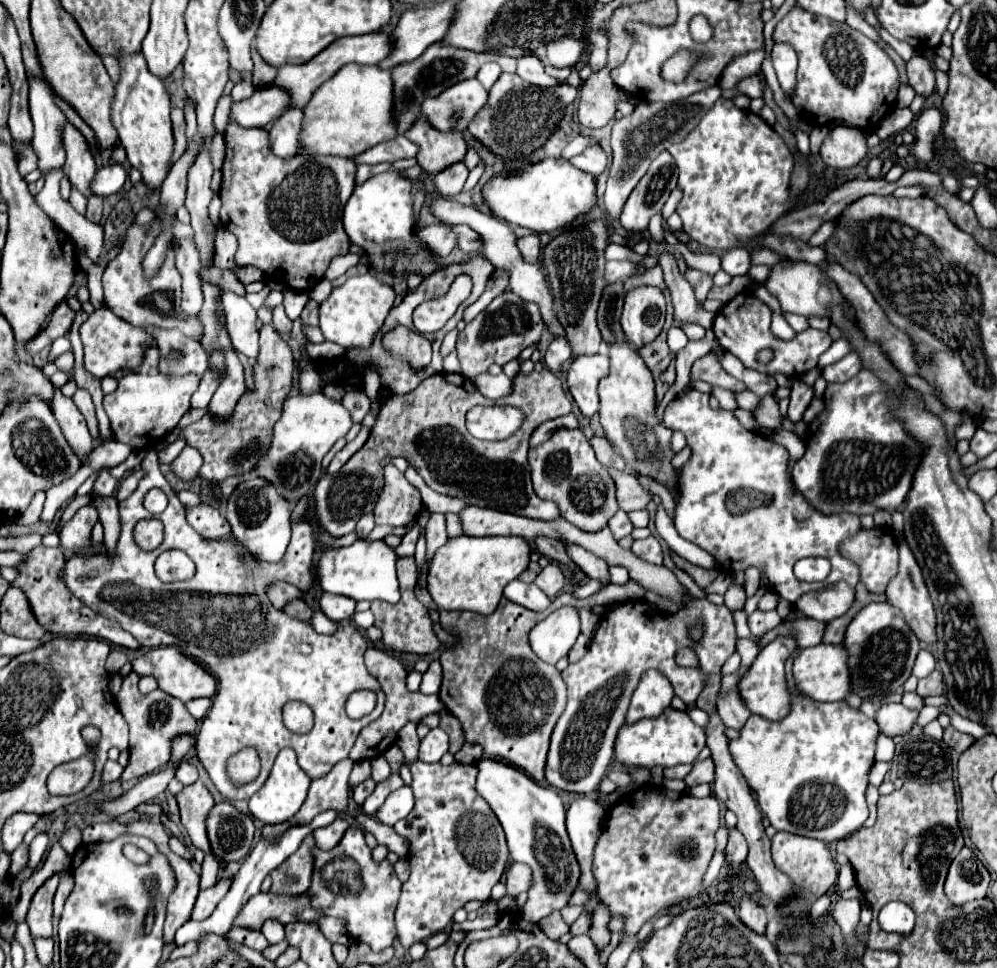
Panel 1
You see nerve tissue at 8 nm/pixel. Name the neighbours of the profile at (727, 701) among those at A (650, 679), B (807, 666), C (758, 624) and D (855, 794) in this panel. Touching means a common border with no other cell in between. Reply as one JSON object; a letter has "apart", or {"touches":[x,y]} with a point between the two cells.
{"A":"apart","B":"apart","C":"apart","D":{"touches":[745,723]}}

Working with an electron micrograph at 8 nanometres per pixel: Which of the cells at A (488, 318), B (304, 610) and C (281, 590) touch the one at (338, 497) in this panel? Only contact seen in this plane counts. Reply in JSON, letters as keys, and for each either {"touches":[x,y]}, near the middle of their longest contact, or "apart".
{"A":{"touches":[465,376]},"B":"apart","C":"apart"}

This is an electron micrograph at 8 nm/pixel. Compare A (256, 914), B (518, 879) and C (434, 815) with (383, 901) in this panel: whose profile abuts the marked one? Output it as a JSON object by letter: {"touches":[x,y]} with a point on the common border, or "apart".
{"A":{"touches":[311,904]},"B":"apart","C":{"touches":[395,911]}}

